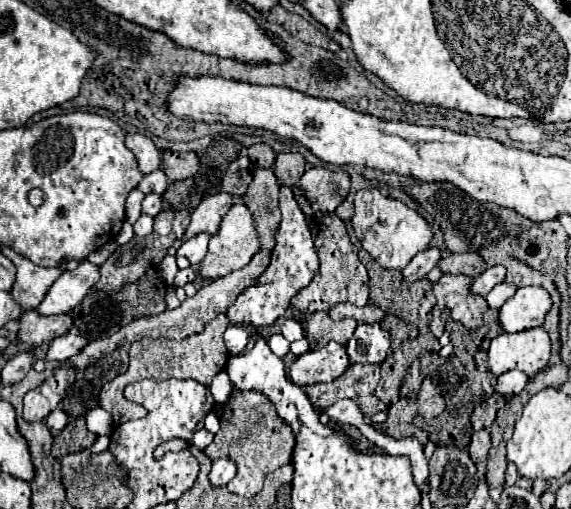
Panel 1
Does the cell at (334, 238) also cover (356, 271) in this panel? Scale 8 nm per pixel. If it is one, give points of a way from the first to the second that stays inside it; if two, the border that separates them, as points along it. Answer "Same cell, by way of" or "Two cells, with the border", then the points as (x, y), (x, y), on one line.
Same cell, by way of (327, 249), (327, 257)

